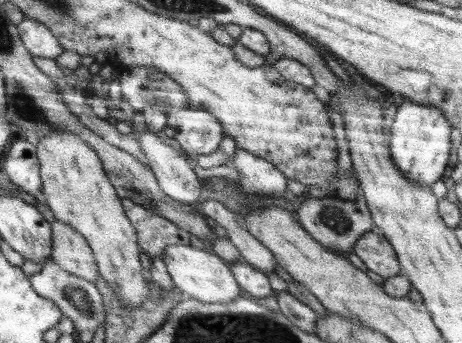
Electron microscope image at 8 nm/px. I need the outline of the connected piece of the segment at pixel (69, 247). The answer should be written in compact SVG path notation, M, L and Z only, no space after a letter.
M51 222L53 250L51 259L73 275L94 282L100 277L98 263L85 236L65 222Z

